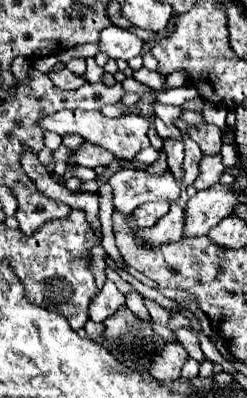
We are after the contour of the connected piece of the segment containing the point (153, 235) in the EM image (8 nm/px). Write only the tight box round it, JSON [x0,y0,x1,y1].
[137,204,185,248]

